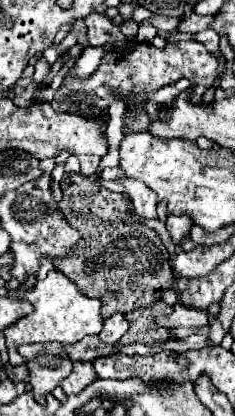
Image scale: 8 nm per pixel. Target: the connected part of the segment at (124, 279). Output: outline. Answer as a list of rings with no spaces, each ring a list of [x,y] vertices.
[[[68,173],[62,187],[60,209],[68,213],[68,221],[84,233],[84,241],[76,247],[76,257],[82,263],[54,261],[56,269],[70,277],[82,293],[88,297],[100,297],[104,301],[104,319],[112,313],[130,313],[136,307],[152,307],[160,301],[162,293],[174,287],[174,275],[170,269],[170,255],[154,229],[136,221],[130,215],[132,202],[128,196],[104,189],[98,183],[98,175]]]

